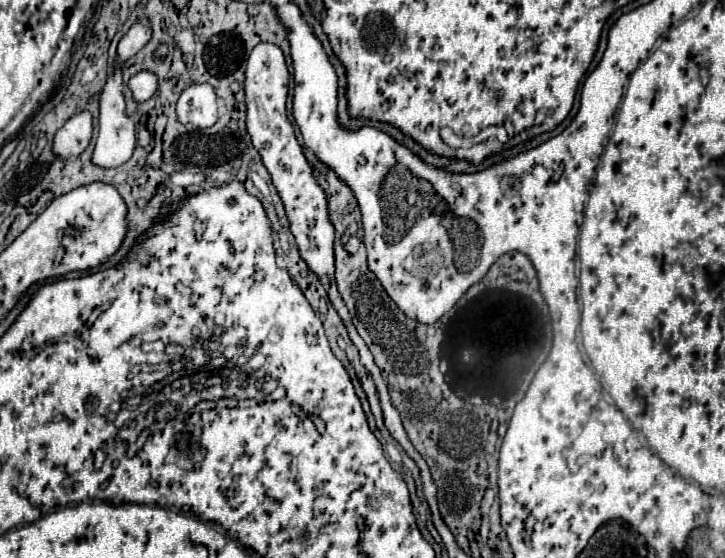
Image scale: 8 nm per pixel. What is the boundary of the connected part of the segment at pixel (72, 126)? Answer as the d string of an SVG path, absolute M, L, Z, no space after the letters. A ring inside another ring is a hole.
M89 111L73 115L55 135L53 151L63 161L69 157L79 157L91 141L93 133L93 115Z

